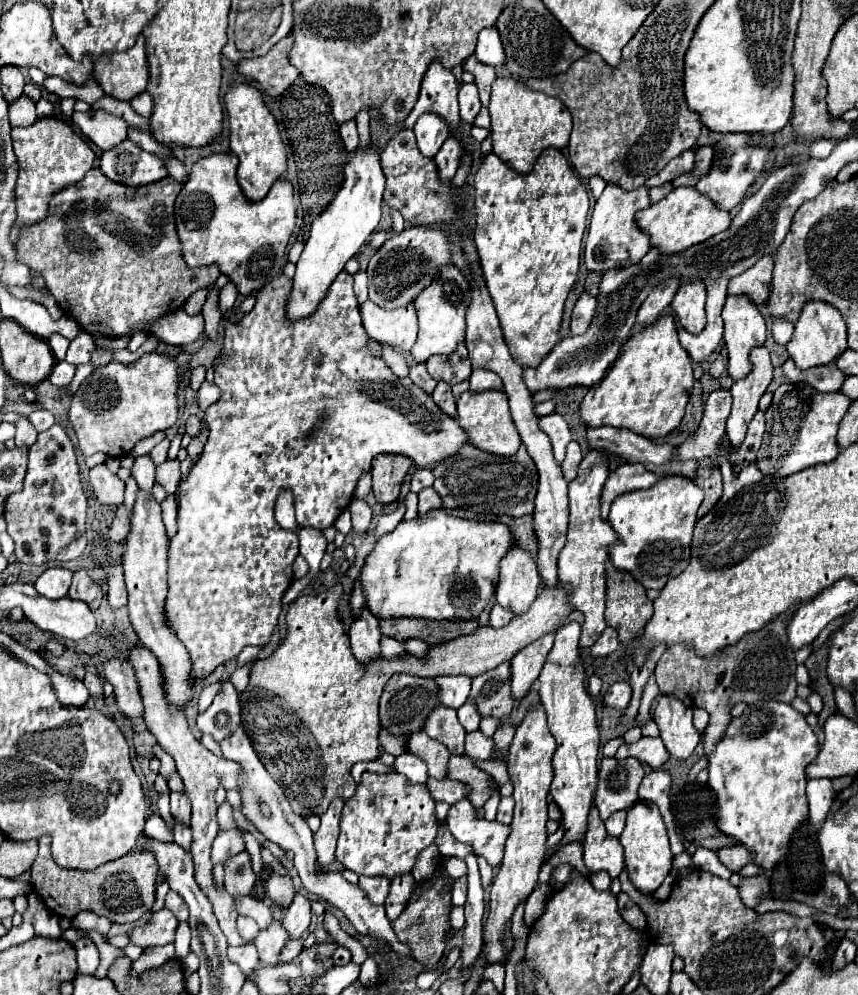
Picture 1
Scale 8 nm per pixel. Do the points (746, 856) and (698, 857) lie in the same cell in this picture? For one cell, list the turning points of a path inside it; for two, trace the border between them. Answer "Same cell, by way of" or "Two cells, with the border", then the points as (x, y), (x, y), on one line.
Two cells, with the border (718, 852), (718, 857), (720, 858), (720, 861), (726, 867), (728, 867), (728, 869), (733, 873)

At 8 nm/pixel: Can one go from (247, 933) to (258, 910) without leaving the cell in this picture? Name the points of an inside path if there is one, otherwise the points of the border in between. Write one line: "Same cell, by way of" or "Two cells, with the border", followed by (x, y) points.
Two cells, with the border (237, 914), (242, 914), (254, 919), (254, 921), (256, 921), (256, 923), (260, 926), (260, 930)

